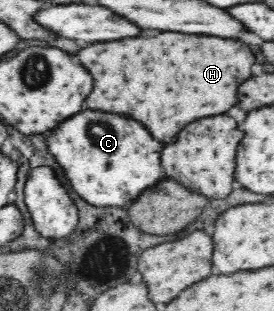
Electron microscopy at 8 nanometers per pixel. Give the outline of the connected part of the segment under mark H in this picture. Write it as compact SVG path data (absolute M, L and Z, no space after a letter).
M161 32L159 36L151 38L123 38L117 42L91 44L77 52L77 60L93 78L93 90L85 98L87 110L121 114L125 118L137 120L149 130L155 140L171 142L175 134L189 122L209 114L223 114L235 104L235 90L243 80L251 76L255 56L245 44L237 40Z

